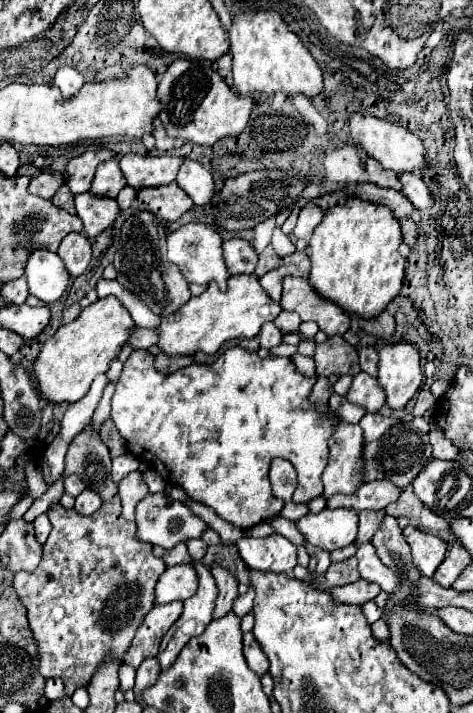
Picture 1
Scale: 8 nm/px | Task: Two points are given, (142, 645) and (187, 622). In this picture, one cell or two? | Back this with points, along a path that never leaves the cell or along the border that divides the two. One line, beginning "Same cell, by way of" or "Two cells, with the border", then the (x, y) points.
Two cells, with the border (157, 656), (163, 638), (165, 638), (167, 632), (182, 614), (183, 602)

